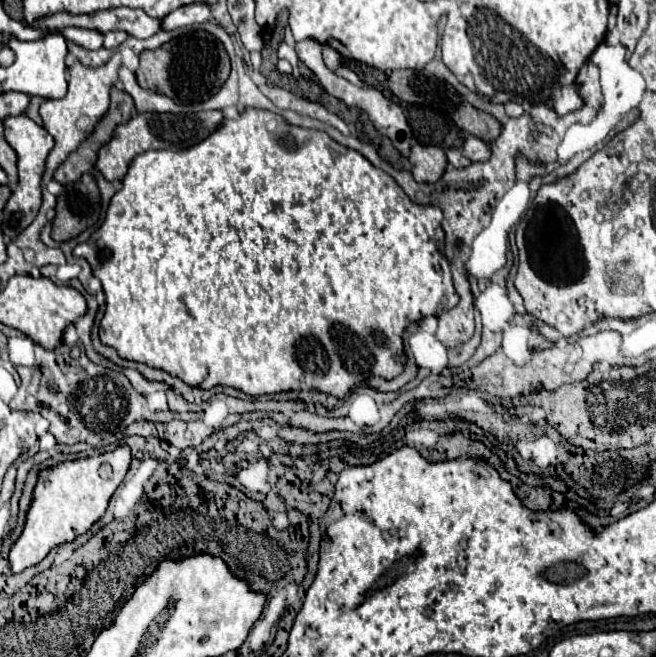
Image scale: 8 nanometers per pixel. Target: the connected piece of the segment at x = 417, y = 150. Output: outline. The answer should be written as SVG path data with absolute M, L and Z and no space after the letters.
M415 143L409 153L409 165L411 165L411 175L415 177L415 181L435 183L447 167L447 157L441 147Z

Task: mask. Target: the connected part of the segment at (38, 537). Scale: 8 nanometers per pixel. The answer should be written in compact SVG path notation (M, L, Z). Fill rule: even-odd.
M121 445L109 453L63 461L41 471L33 489L33 499L29 503L25 527L9 553L13 573L21 573L23 569L39 563L55 545L73 541L79 535L87 533L91 525L103 517L111 495L129 471L129 463L131 447Z

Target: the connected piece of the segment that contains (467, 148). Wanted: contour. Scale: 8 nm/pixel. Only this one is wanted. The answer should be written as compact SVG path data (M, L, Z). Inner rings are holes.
M467 135L465 143L461 147L461 153L469 161L485 161L485 159L489 159L489 145L485 141L481 141L479 137Z

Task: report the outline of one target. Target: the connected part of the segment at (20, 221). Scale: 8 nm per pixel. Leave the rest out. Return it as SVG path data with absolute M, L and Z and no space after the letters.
M27 115L7 117L3 121L3 125L5 125L5 139L13 147L13 151L17 153L19 179L17 179L17 187L11 191L9 201L5 203L1 229L3 229L5 237L15 237L35 219L35 215L41 207L41 175L45 169L45 159L47 159L49 151L53 149L53 137L41 125L31 121Z

